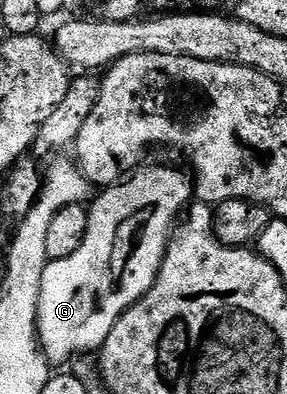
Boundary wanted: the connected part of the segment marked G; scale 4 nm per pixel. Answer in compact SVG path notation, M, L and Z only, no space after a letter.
M146 166L136 169L126 180L106 187L100 193L103 195L90 203L87 211L89 228L81 248L77 248L73 256L65 256L65 260L48 262L45 276L41 276L39 345L43 347L48 363L56 364L74 354L98 351L105 344L109 332L113 332L113 324L117 324L119 317L134 302L141 300L155 283L172 229L192 201L193 182L188 175L186 178L171 166Z

